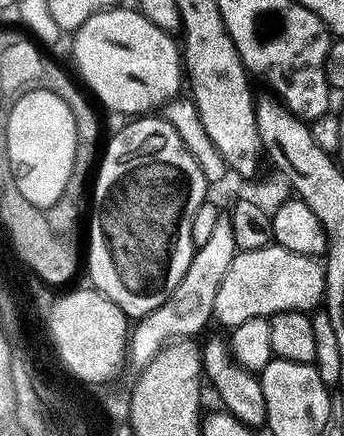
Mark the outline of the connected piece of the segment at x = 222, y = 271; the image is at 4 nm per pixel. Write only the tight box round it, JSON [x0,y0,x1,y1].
[130,214,237,370]

